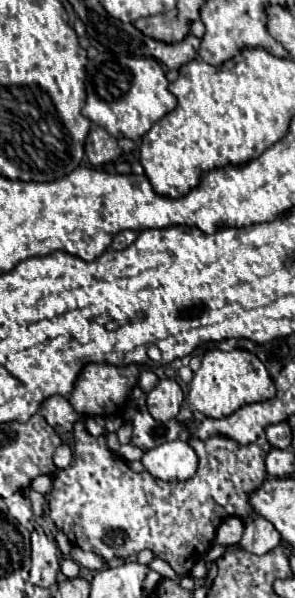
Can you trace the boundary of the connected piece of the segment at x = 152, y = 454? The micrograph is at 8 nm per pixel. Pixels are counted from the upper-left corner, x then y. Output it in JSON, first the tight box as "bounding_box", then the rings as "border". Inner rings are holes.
{"bounding_box":[141,439,199,481],"border":[[[181,439],[145,451],[141,461],[153,477],[163,481],[187,481],[199,465],[193,447]]]}

